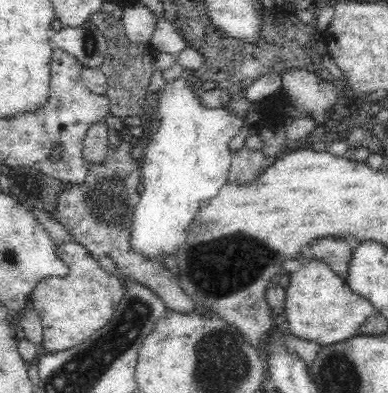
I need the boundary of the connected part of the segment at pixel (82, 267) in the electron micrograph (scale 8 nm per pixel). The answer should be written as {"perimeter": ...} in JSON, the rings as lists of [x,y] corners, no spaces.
{"perimeter":[[[73,239],[57,244],[56,255],[67,264],[68,274],[38,281],[30,293],[33,309],[43,324],[41,353],[65,351],[89,339],[95,331],[109,323],[124,296],[122,281],[108,274],[83,244]]]}

